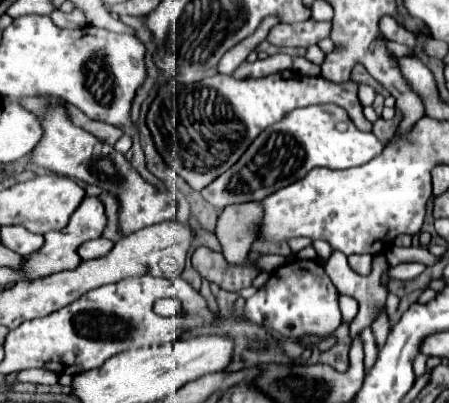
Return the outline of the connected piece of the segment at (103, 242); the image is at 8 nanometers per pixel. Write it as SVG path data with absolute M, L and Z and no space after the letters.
M98 237L98 239L92 239L92 241L86 241L78 247L78 255L88 261L88 259L98 259L102 255L108 255L108 251L112 251L114 243L110 239L104 239L104 237Z

